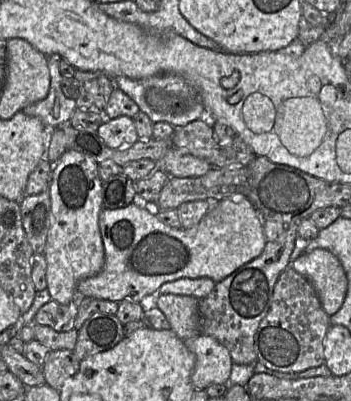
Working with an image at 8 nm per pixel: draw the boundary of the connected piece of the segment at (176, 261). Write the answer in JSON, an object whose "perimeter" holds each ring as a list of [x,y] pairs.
{"perimeter":[[[235,196],[212,203],[212,207],[198,225],[191,229],[175,229],[163,224],[142,203],[133,202],[120,209],[104,208],[99,216],[99,228],[104,245],[105,262],[100,273],[81,280],[77,285],[77,296],[94,297],[120,302],[139,303],[167,282],[180,278],[208,277],[216,283],[222,281],[242,265],[258,257],[267,239],[263,230],[264,219],[249,198]]]}

